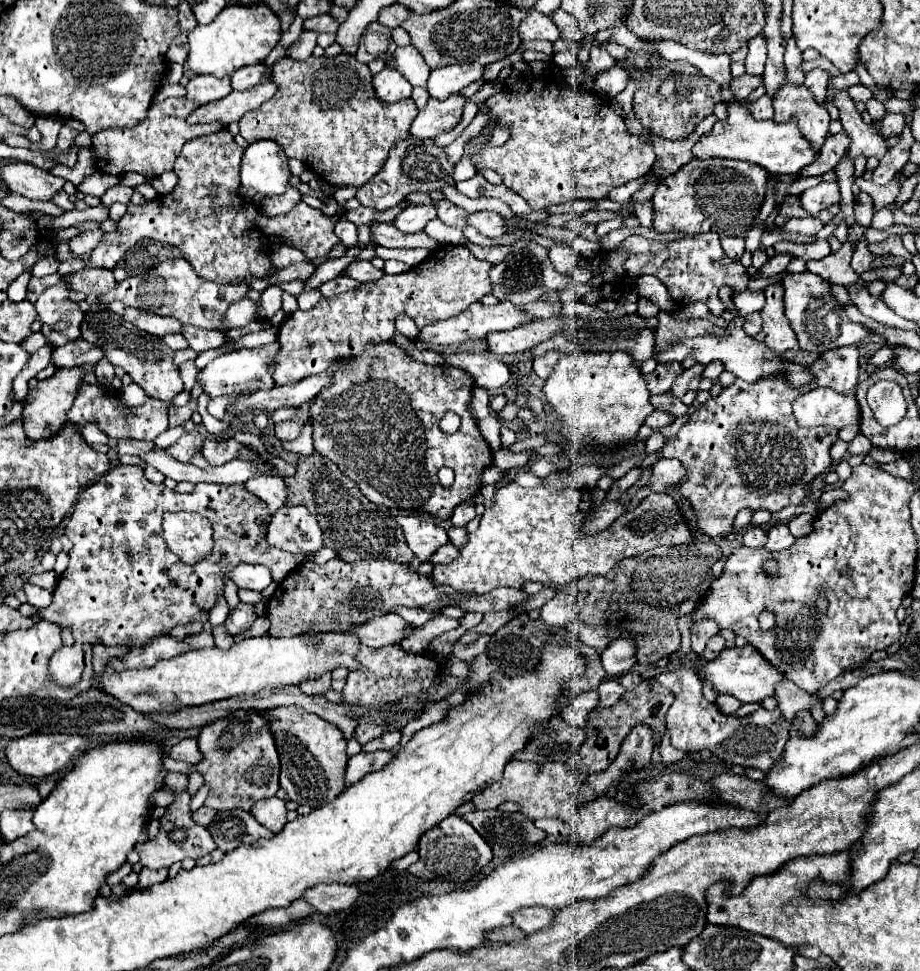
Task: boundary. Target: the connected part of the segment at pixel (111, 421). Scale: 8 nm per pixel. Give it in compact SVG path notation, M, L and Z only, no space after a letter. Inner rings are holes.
M83 382L83 384L79 384L73 406L67 410L67 424L73 424L77 430L81 430L89 422L95 422L99 426L99 430L103 434L107 434L109 438L123 438L123 440L131 440L131 438L133 440L155 440L161 432L165 432L169 428L165 402L147 398L145 404L131 408L125 402L121 402L117 396L113 396L109 390ZM125 408L129 410L127 414L123 412Z

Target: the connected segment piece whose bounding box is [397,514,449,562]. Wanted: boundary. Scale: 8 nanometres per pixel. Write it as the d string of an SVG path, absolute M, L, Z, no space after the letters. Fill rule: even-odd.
M397 516L399 526L405 532L407 546L413 550L415 558L419 562L425 562L437 548L449 544L447 532L441 526L435 526L433 522L425 522L417 516Z

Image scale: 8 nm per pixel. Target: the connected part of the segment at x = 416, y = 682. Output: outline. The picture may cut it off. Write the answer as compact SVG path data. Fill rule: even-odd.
M362 645L356 658L361 668L349 672L347 684L343 688L343 704L353 706L353 716L357 718L355 734L359 744L367 744L369 740L381 736L387 728L401 730L409 720L419 718L421 710L395 710L393 706L409 694L419 696L421 692L429 690L441 672L441 662L429 654L409 654L400 645L379 649Z

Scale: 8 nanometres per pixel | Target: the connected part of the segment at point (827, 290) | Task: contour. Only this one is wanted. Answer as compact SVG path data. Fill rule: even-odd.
M801 272L801 274L787 274L783 278L785 284L785 306L787 306L787 316L791 320L791 328L797 334L801 350L807 352L817 352L823 354L831 348L841 348L841 346L851 346L859 342L863 336L867 336L865 326L851 322L845 314L839 314L843 308L831 294L831 284L823 280L817 274L811 272Z

